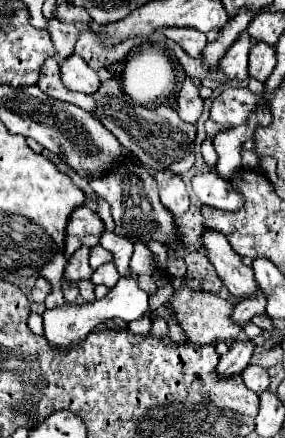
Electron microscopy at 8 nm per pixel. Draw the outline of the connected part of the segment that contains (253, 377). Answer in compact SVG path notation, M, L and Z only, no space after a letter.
M249 365L243 373L241 373L245 385L255 391L257 395L261 395L267 387L269 387L269 375L267 375L267 369L259 367L259 365Z

